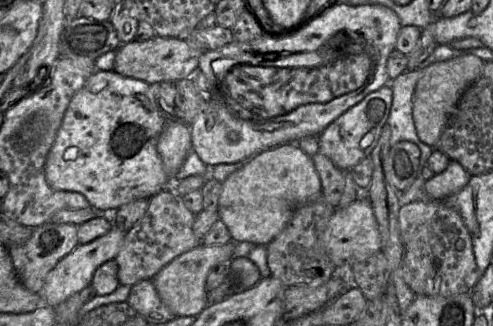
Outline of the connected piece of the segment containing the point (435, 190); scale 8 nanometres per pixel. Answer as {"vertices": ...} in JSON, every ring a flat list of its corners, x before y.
{"vertices":[[451,160,443,172,426,181,425,190,432,199,444,200,463,189,471,176,459,162]]}

